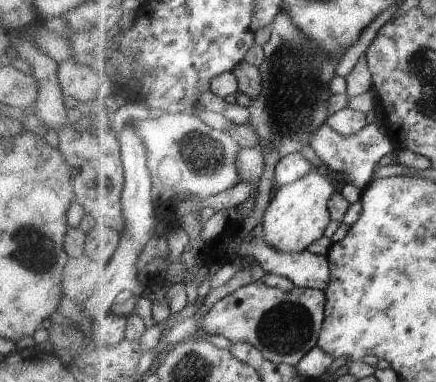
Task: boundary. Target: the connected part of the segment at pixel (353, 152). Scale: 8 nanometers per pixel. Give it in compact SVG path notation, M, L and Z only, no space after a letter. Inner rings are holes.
M378 121L376 125L368 125L359 133L344 136L334 131L334 129L324 123L312 136L310 147L316 152L318 157L332 170L338 171L347 178L347 182L360 190L364 191L371 184L374 175L374 169L378 165L378 161L392 155L395 151L392 140L386 133L382 133L379 127L382 121Z

